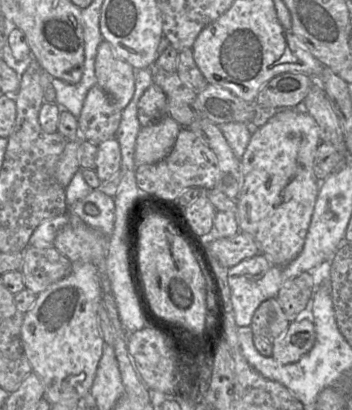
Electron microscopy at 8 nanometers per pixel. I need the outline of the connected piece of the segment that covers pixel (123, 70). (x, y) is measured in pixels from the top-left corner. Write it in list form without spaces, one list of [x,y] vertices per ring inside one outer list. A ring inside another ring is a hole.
[[[102,39],[95,59],[95,75],[100,86],[123,110],[135,92],[134,68],[117,58],[111,45]]]

